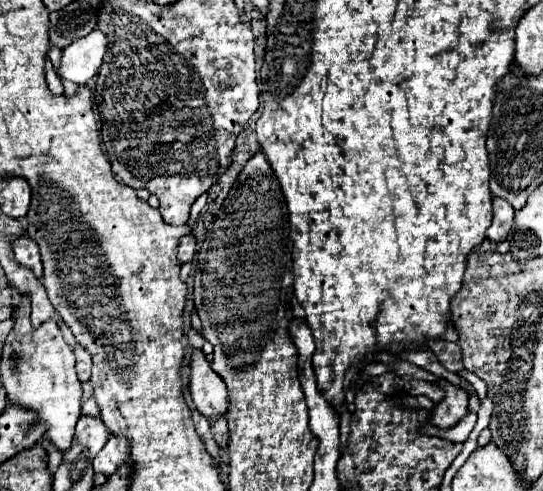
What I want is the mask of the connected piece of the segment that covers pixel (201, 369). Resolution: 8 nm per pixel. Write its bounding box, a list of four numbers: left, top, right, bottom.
[189,351,229,425]

